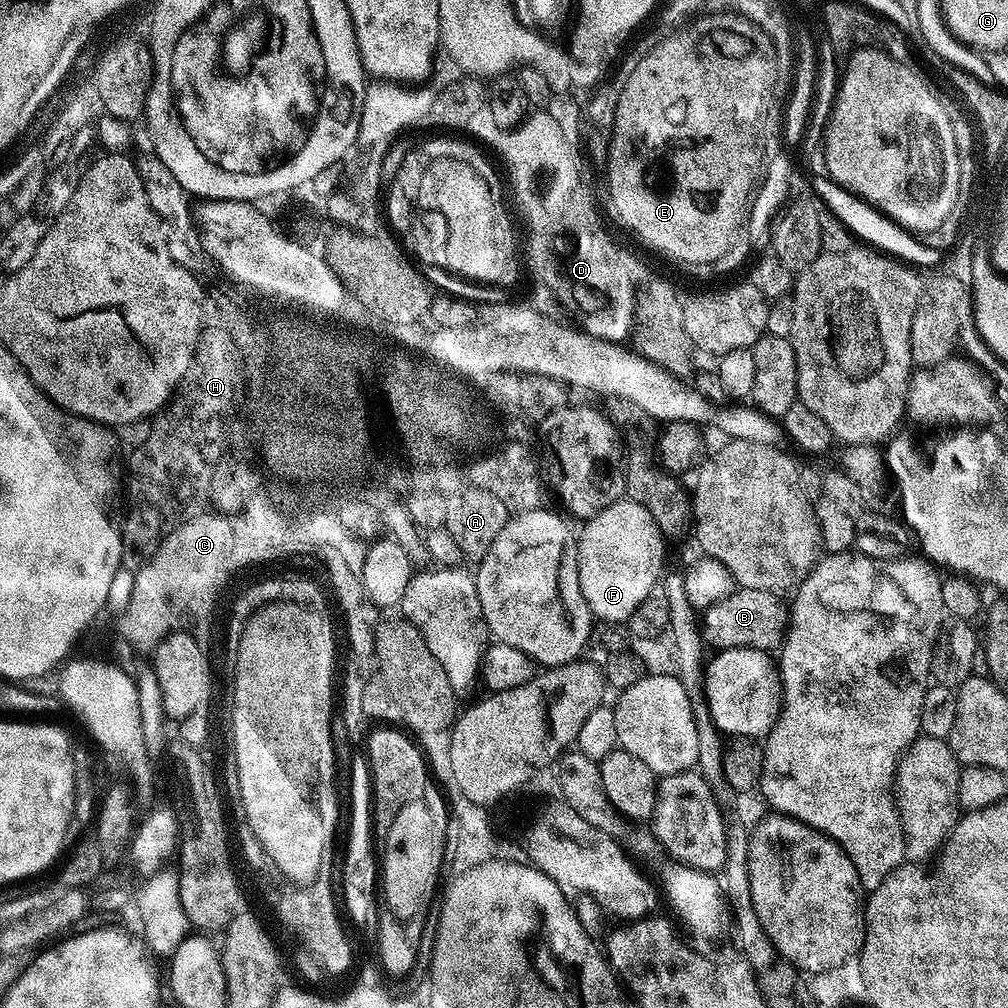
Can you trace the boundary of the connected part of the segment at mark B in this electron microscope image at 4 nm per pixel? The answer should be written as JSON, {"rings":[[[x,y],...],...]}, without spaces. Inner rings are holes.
{"rings":[[[737,587],[722,602],[705,609],[702,614],[702,635],[709,649],[753,648],[771,653],[783,645],[790,619],[789,609],[774,592]]]}

